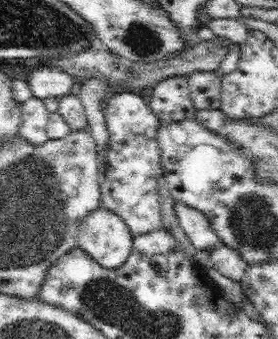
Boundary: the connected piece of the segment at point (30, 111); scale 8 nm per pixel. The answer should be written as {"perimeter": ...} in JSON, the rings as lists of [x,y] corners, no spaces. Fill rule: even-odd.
{"perimeter":[[[33,95],[30,96],[20,106],[20,136],[36,144],[42,145],[48,140],[47,126],[49,123],[49,115],[44,102]]]}

